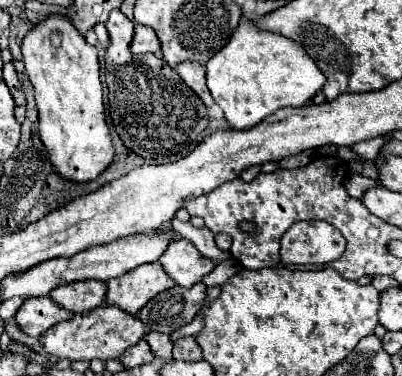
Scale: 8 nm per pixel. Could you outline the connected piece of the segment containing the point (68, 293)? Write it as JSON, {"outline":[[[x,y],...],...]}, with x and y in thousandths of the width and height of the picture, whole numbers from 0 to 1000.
{"outline":[[[197,747],[142,763],[127,774],[127,795],[162,822],[192,822],[182,832],[216,832],[261,801],[266,758],[256,747]]]}

